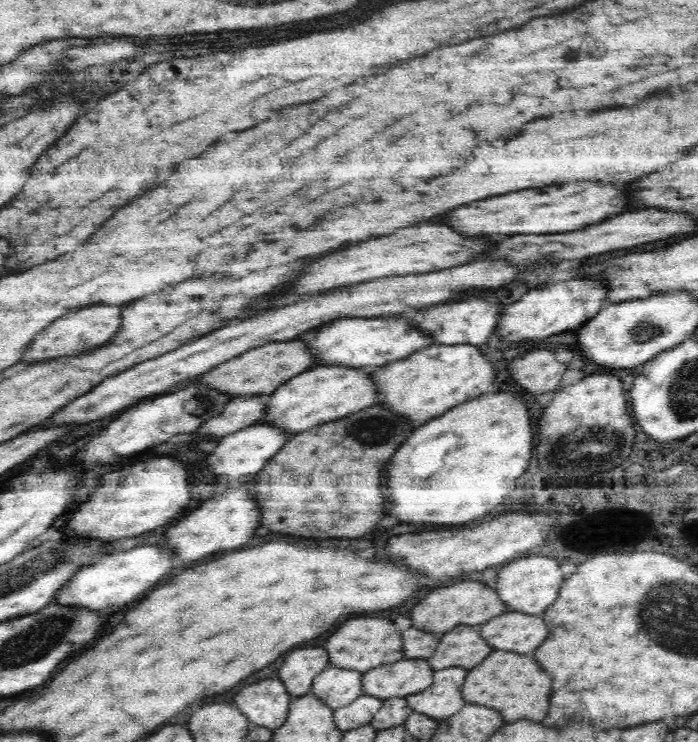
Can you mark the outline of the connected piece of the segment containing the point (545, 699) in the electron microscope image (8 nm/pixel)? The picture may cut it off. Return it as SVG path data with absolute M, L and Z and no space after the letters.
M492 652L482 664L470 670L462 686L462 696L470 704L484 704L496 708L504 720L514 722L520 718L542 722L550 706L550 676L536 664L534 658L516 652Z

